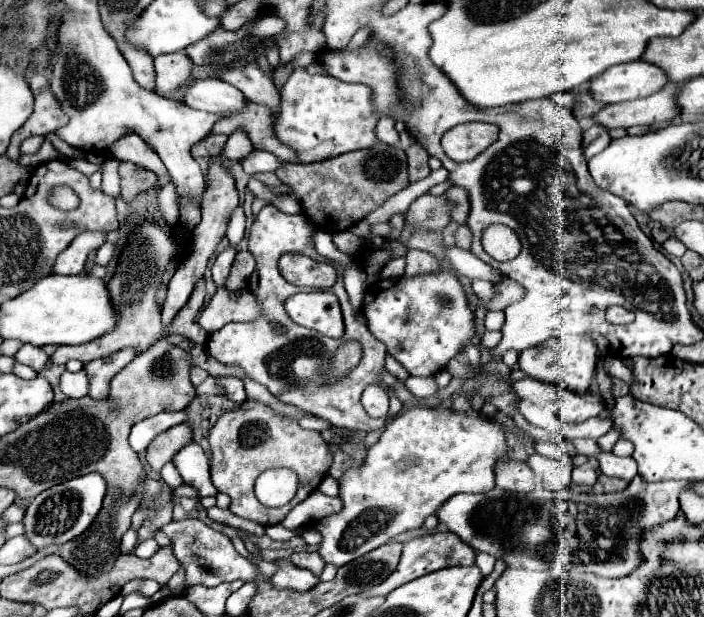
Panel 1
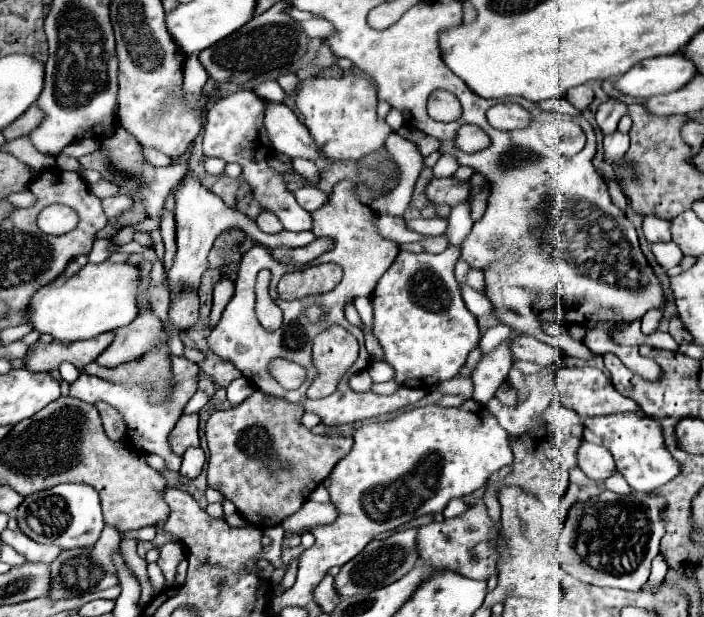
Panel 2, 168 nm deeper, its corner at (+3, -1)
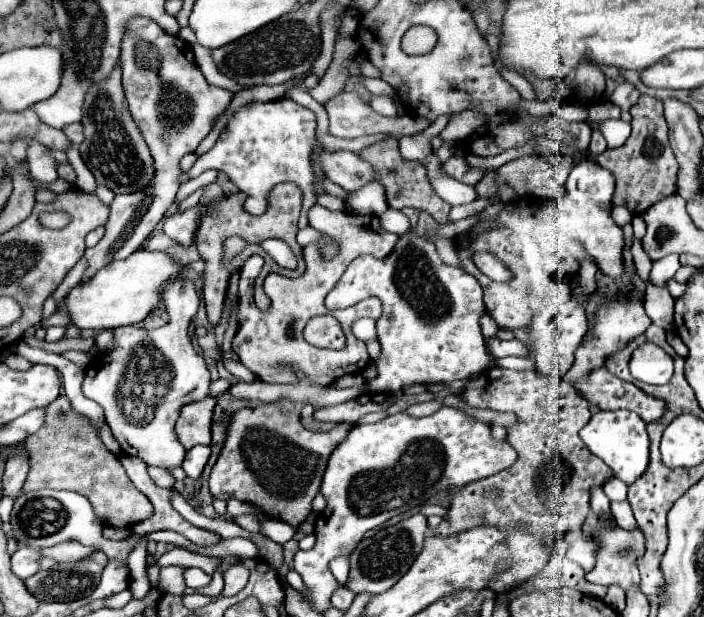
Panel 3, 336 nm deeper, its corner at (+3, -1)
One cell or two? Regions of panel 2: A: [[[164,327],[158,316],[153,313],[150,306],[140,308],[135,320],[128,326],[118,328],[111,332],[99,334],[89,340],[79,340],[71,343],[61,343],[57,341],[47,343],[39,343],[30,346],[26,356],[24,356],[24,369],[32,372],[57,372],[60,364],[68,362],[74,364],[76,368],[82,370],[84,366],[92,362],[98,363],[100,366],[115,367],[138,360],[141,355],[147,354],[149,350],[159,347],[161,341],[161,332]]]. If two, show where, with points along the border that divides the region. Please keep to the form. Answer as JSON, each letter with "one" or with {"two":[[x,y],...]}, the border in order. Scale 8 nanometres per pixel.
{"A":{"two":[[113,331],[111,342],[95,361]]}}

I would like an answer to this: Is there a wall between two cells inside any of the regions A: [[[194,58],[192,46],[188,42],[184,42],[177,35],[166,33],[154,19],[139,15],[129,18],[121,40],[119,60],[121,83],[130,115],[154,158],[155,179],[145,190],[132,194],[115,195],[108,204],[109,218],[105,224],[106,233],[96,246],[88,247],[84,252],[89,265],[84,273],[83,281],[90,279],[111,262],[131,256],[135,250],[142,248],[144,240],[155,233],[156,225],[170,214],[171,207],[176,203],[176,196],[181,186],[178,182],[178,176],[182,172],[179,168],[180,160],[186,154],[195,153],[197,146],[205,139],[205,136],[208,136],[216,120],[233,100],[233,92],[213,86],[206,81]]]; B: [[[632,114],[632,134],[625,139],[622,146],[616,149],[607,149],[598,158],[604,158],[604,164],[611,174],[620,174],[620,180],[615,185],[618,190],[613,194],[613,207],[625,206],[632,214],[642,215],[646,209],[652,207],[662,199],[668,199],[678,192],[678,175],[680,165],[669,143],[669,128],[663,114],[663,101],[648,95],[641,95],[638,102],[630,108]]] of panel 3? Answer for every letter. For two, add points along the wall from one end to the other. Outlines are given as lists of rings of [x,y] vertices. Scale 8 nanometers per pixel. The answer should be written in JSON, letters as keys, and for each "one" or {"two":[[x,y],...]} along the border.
{"A":"one","B":"one"}

